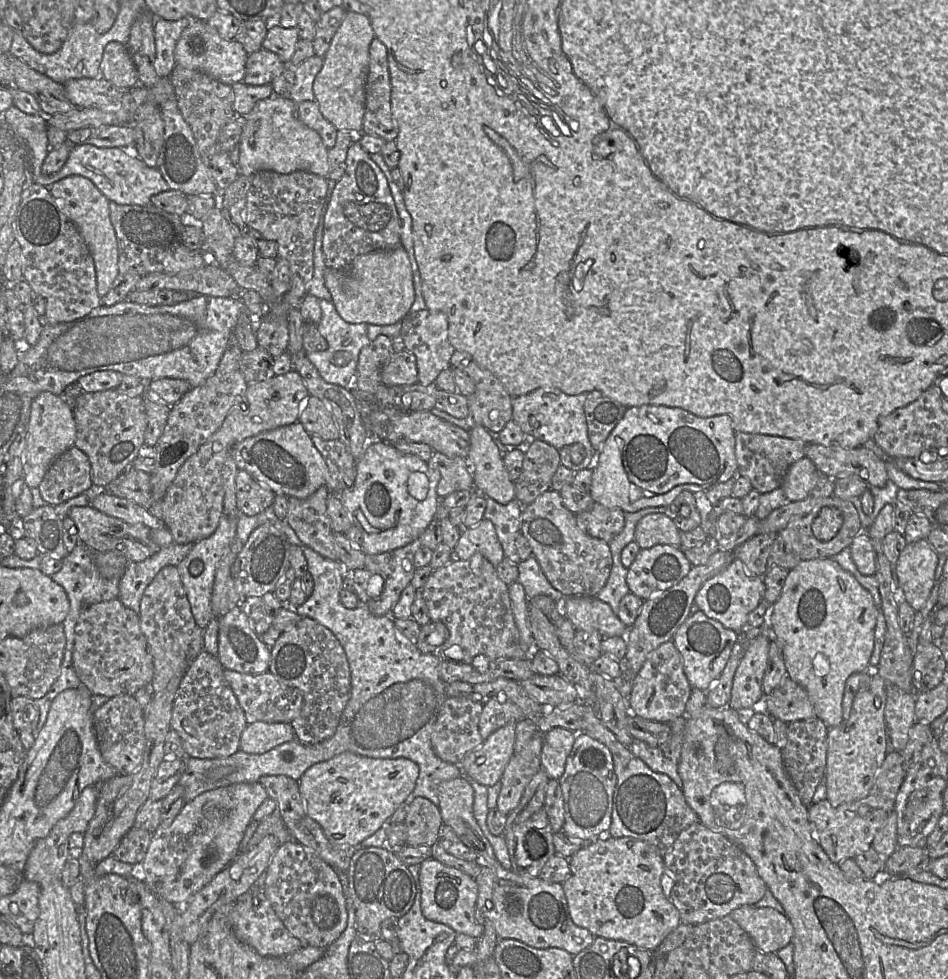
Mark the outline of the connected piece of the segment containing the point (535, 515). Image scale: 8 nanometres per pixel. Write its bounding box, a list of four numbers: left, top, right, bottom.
[521,490,613,597]

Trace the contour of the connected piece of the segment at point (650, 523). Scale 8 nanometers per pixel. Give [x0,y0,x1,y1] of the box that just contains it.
[634,514,681,549]

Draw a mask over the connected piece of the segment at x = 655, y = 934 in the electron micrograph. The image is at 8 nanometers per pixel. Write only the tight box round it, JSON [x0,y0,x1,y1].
[562,837,680,952]

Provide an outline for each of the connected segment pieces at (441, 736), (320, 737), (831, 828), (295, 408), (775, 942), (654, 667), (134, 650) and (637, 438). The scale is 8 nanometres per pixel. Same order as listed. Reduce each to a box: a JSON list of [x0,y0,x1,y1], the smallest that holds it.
[[431,697,484,765],[269,617,351,745],[808,750,905,864],[149,369,309,544],[729,905,793,953],[627,640,691,723],[72,598,154,698],[589,405,737,539]]

